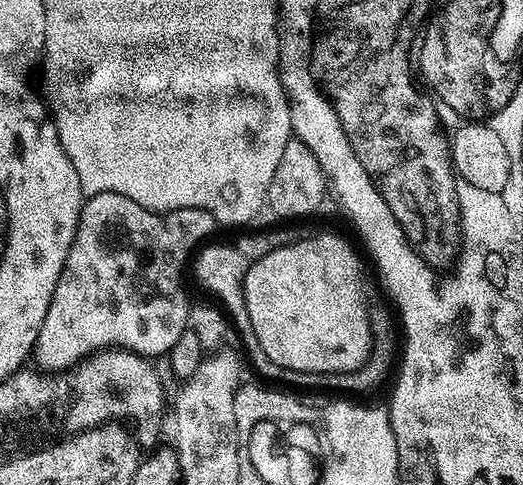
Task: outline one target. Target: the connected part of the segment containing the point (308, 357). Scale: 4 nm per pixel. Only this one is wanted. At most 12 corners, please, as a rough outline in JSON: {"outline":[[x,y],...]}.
{"outline":[[335,233],[254,261],[243,305],[273,363],[371,354],[359,257]]}

